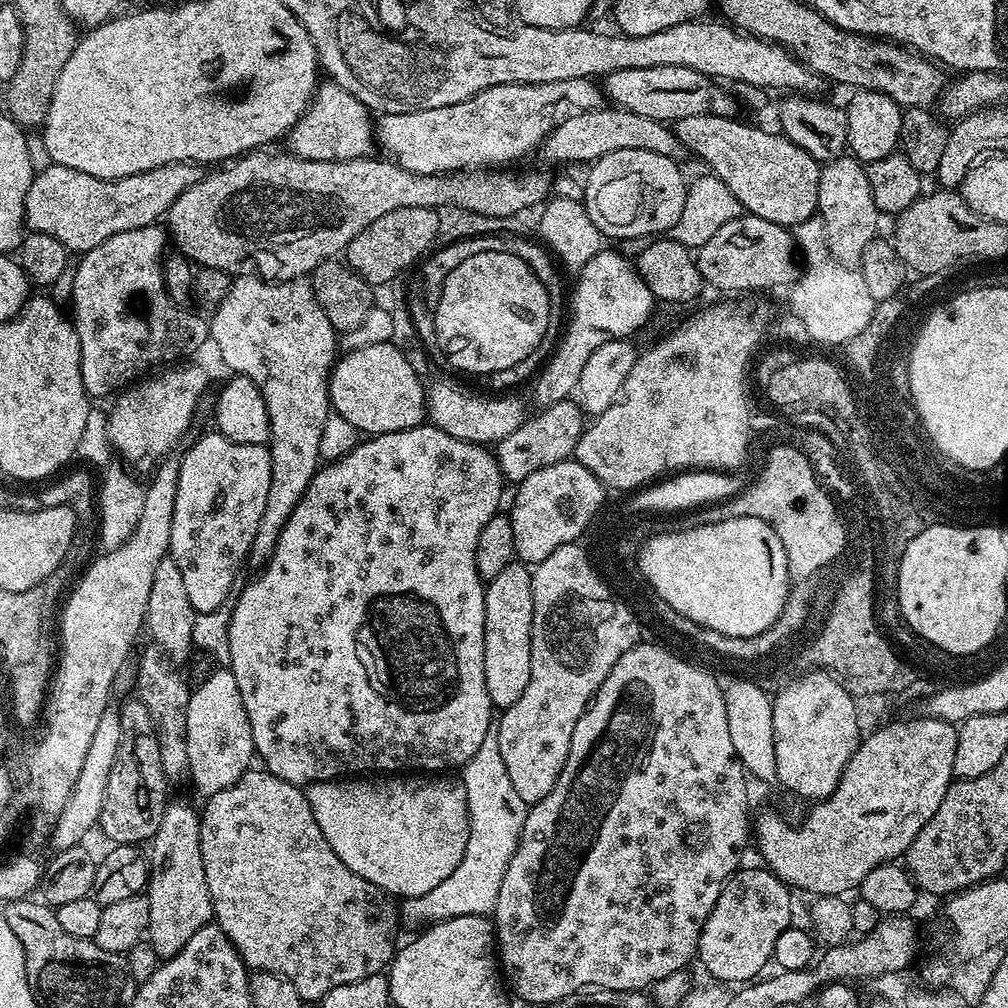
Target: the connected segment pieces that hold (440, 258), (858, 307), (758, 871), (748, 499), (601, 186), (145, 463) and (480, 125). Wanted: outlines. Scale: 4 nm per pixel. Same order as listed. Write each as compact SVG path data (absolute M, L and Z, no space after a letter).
M468 236L465 240L456 240L453 244L446 245L445 248L437 247L431 254L425 255L419 261L415 271L411 273L411 276L413 275L412 285L406 288L408 306L410 308L413 304L416 304L416 308L428 308L432 313L435 313L438 298L442 294L442 286L446 282L446 278L450 278L450 270L454 270L454 266L466 262L466 258L470 258L473 254L501 251L522 258L522 262L526 262L526 266L530 266L530 270L534 270L536 277L546 286L550 296L550 306L553 310L559 309L560 300L558 294L560 292L561 269L554 263L553 257L539 243L536 244L531 244L530 241L523 240L520 236L504 236L500 240L500 244L492 236Z
M819 215L806 218L806 222L795 225L794 239L799 259L802 261L802 271L790 288L792 293L788 296L788 304L792 307L789 308L791 315L804 319L812 334L821 336L824 341L834 339L840 346L847 345L848 340L854 338L854 334L862 334L862 330L866 330L866 322L870 322L878 302L870 298L870 289L867 288L862 274L855 267L838 262L832 257L826 246L826 230L822 226Z
M741 867L726 881L718 894L718 902L714 902L714 910L710 910L702 926L702 934L696 947L698 964L705 968L713 981L725 980L726 983L732 984L731 986L755 981L765 971L763 968L772 960L774 942L778 942L782 930L786 930L793 923L791 896L793 893L789 885L783 884L774 873L768 871L767 867L759 867Z
M787 448L773 452L767 472L760 483L743 495L685 511L679 517L681 529L694 526L710 526L718 522L730 522L730 518L758 518L766 522L778 534L786 550L786 558L792 556L792 564L804 564L804 576L840 550L845 531L837 524L840 509L825 485L812 479L804 458Z
M614 150L614 154L595 161L588 168L582 203L601 237L612 236L613 241L639 236L656 238L671 230L682 214L688 193L680 166L677 161L650 150Z
M186 362L183 364L176 364L173 366L165 367L163 370L157 371L136 383L133 383L130 387L126 388L116 399L118 399L112 410L110 409L108 417L108 432L111 442L111 447L118 453L118 451L125 457L122 457L129 465L134 464L140 470L149 471L162 457L165 457L166 453L186 432L189 428L194 412L208 386L208 374L200 366L192 364L196 362Z
M585 78L582 80L563 80L562 82L550 82L549 84L499 84L498 86L490 86L486 90L482 90L478 94L474 94L470 98L466 98L462 102L454 102L454 106L438 106L434 110L414 110L413 112L386 112L383 113L375 121L374 124L374 140L377 145L384 147L383 155L387 159L392 160L398 166L402 166L406 170L410 170L414 174L422 174L423 176L435 176L437 174L451 174L461 170L480 170L485 166L508 166L511 160L516 160L519 156L524 156L527 152L532 152L543 145L544 140L551 134L553 128L558 123L558 115L560 104L565 104L568 110L577 112L589 112L592 108L601 107L602 104L602 88L595 79Z

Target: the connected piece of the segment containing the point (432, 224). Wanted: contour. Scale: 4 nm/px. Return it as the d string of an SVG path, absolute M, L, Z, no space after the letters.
M403 208L390 210L390 214L382 214L382 218L374 218L374 222L370 222L370 226L348 244L346 263L368 284L390 283L395 276L404 271L407 273L437 243L440 220L436 216L439 215L430 208Z

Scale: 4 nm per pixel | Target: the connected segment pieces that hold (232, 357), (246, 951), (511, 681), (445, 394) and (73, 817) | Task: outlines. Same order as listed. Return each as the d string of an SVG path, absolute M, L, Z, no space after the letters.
M243 274L237 275L235 279L232 280L232 285L230 286L230 290L226 294L226 298L222 298L222 302L218 307L211 313L210 316L210 340L214 345L216 343L216 348L220 351L220 356L224 359L224 364L229 368L229 373L235 374L237 376L245 376L246 378L250 378L254 382L254 386L258 386L258 390L262 394L262 398L266 402L266 406L268 407L268 417L270 418L270 439L266 445L268 449L268 453L272 456L272 469L270 470L270 494L266 494L266 510L262 510L262 522L258 522L258 530L254 534L254 542L252 543L252 550L250 553L251 563L256 563L256 566L263 566L267 564L269 556L271 556L272 551L274 550L274 546L278 542L278 534L282 534L282 526L286 526L286 518L290 518L290 514L294 514L294 506L298 506L298 502L302 498L302 494L306 494L306 486L310 486L310 482L314 478L314 474L316 473L317 468L321 467L322 459L320 457L320 449L323 446L323 434L324 427L326 426L326 420L328 418L328 413L330 411L330 401L328 398L328 377L332 375L332 366L336 363L338 359L338 333L336 329L330 326L330 318L326 318L326 314L322 314L322 306L318 306L318 298L314 294L314 290L312 289L311 283L307 279L301 278L299 280L282 280L279 282L273 282L271 280L262 280L259 276L246 276Z
M266 770L256 771L244 772L234 786L226 786L226 790L218 790L218 794L203 801L200 849L214 922L230 938L249 969L282 974L294 982L301 1001L318 1002L334 986L346 986L387 969L397 947L398 908L393 897L354 874L330 850L330 842L314 822L307 795L297 785Z
M513 562L502 569L484 589L486 626L484 627L484 665L486 694L490 694L493 709L514 706L530 683L530 634L534 622L532 568Z
M436 384L426 392L426 416L436 428L441 428L450 438L462 438L462 442L495 446L506 434L514 434L526 419L524 404L516 394L492 394L475 396L456 384Z
M109 706L98 721L98 727L94 730L94 738L90 742L90 750L86 750L86 762L81 763L70 798L52 831L50 844L53 849L69 848L81 843L85 839L83 836L91 828L95 829L99 825L102 798L106 798L106 782L110 782L110 770L114 770L114 758L118 754L118 742L121 738L122 726L119 711Z

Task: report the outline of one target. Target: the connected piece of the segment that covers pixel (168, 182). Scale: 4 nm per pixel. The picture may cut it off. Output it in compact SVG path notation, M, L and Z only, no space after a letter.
M49 163L33 175L30 190L26 190L24 223L33 232L58 238L69 253L83 254L102 246L106 238L122 234L122 230L157 223L178 194L190 190L201 175L201 169L194 164L167 164L126 178L103 180L94 178L94 174L82 174L82 170L70 170L70 166Z

